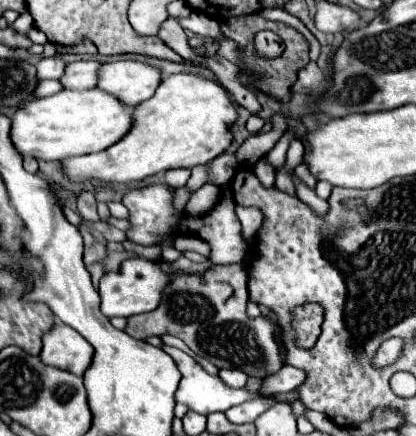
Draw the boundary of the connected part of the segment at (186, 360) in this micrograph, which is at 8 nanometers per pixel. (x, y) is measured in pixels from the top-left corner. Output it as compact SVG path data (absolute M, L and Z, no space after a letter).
M162 346L162 350L174 358L178 370L182 372L182 380L180 380L180 386L176 390L176 402L188 406L188 410L194 410L198 414L206 414L208 416L210 412L226 412L232 406L238 406L238 404L242 404L246 400L254 400L254 398L260 396L260 392L250 392L246 388L230 388L218 376L210 376L192 356L188 356L186 352L182 352L178 348Z

